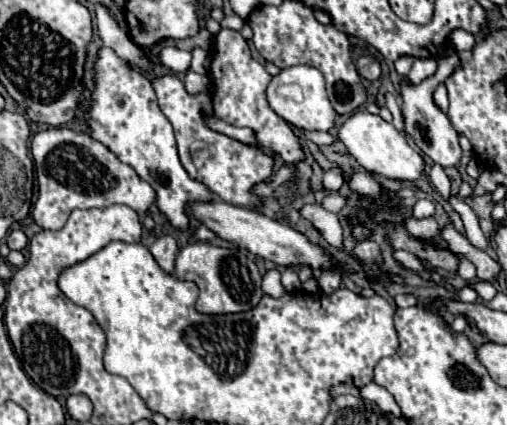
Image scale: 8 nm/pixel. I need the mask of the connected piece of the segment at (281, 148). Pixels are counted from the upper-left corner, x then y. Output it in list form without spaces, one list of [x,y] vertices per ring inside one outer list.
[[[223,28],[215,36],[209,76],[215,86],[211,88],[211,98],[215,106],[215,116],[219,120],[233,124],[233,126],[253,128],[257,132],[257,144],[269,152],[281,154],[285,164],[297,164],[303,160],[303,150],[301,150],[299,138],[295,136],[293,128],[269,108],[265,90],[271,82],[271,76],[259,62],[251,58],[251,50],[239,32]]]

